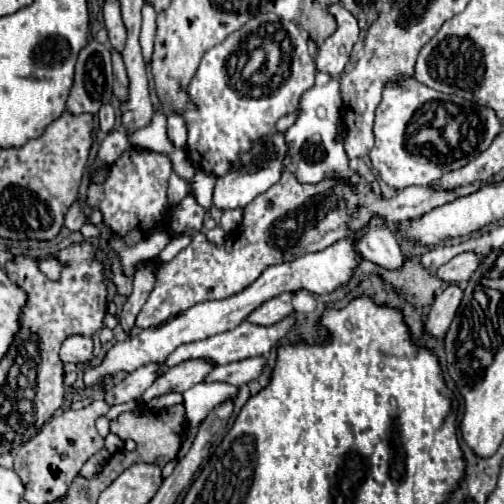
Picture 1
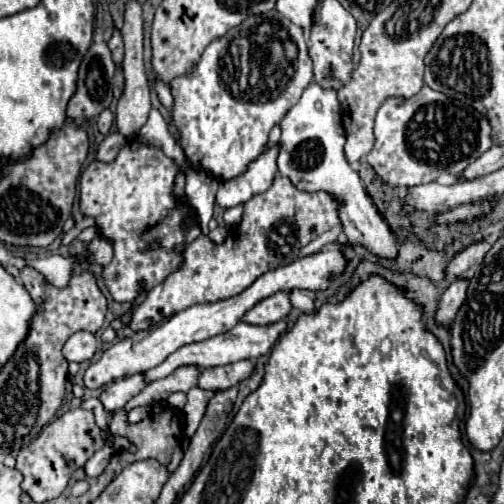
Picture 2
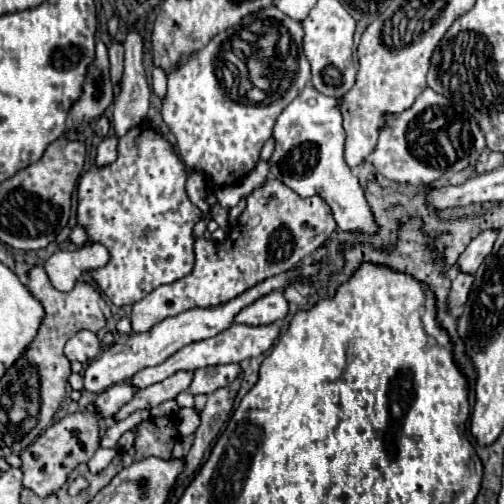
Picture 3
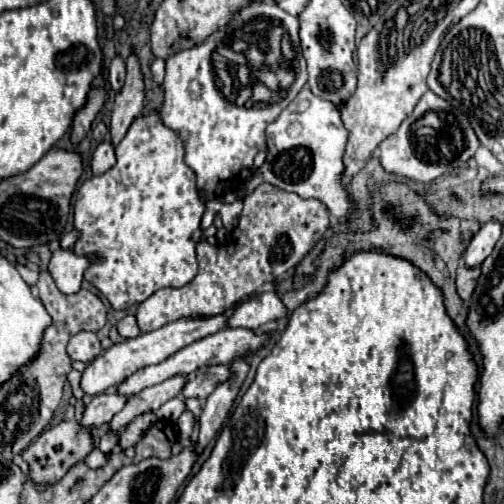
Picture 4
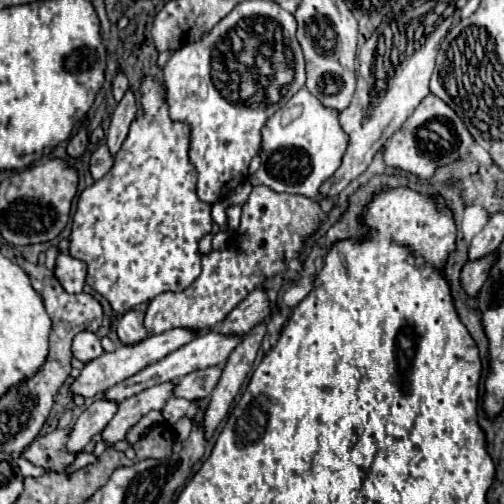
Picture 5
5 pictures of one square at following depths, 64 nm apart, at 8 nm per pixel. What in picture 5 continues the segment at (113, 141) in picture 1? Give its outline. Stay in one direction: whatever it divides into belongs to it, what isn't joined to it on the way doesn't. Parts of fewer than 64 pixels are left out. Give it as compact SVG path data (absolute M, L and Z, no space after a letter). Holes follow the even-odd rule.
M104 144L98 146L98 148L94 150L92 158L90 158L90 174L92 174L92 178L94 178L94 180L100 180L102 176L106 176L106 174L110 172L112 164L114 164L114 160L112 160L108 148L106 148Z

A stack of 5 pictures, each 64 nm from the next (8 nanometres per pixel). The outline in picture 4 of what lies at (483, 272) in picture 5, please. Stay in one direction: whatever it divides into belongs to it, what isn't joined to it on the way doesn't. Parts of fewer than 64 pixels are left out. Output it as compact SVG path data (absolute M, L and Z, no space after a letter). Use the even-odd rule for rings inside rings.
M458 266L458 272L456 272L456 288L458 288L458 294L468 302L472 298L472 292L476 288L476 280L480 276L480 268L468 268L468 266Z

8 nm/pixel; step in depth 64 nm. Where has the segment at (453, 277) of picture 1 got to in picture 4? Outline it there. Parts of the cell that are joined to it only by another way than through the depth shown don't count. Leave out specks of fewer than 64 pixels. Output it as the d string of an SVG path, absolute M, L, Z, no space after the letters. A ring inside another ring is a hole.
M498 220L486 222L478 234L472 238L472 242L466 248L464 254L464 264L466 266L480 266L494 250L498 238L502 236L502 224Z

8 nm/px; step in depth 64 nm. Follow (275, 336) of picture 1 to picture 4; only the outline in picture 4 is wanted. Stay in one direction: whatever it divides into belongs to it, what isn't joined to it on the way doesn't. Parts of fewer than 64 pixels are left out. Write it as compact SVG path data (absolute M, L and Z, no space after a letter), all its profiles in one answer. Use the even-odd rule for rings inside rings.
M222 328L220 332L212 334L212 336L206 336L206 338L200 338L196 342L192 342L190 346L178 350L176 354L172 354L170 358L166 358L164 362L160 364L154 364L154 366L146 366L142 368L140 372L134 372L128 380L124 380L116 392L120 392L120 396L132 396L132 394L138 394L142 392L144 388L148 386L154 386L154 384L160 384L172 376L186 376L190 372L194 372L196 368L202 368L202 366L212 366L212 364L230 364L234 358L240 358L244 354L250 354L250 352L256 352L264 342L268 340L268 334L256 334L252 330L246 330L246 328Z

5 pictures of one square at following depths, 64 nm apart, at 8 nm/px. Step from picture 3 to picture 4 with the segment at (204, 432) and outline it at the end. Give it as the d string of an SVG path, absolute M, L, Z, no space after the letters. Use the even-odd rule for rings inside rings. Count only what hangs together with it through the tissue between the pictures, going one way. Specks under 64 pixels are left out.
M238 358L230 364L230 368L232 368L232 380L218 384L216 390L206 398L206 404L204 404L204 410L200 416L198 452L202 452L206 448L206 444L216 436L216 432L222 428L250 366L248 366L246 358Z

